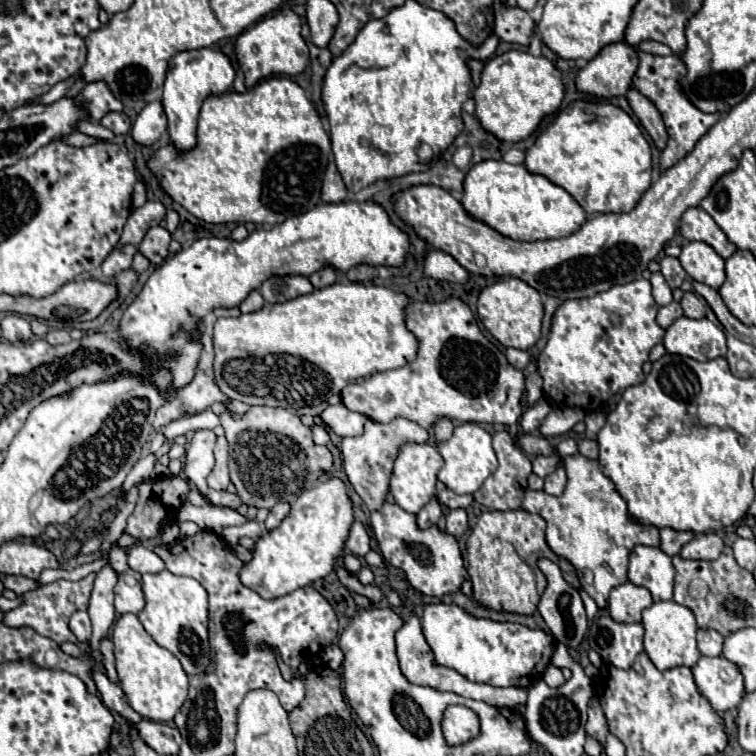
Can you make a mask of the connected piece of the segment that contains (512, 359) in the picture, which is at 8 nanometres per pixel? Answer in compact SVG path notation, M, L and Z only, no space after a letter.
M506 349L506 359L512 367L524 371L524 367L530 363L530 353L528 351L520 351L520 349Z

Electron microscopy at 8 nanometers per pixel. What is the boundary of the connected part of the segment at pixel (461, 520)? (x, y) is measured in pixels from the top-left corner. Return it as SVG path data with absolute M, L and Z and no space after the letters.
M454 509L446 515L446 533L460 539L468 529L468 517L464 509Z

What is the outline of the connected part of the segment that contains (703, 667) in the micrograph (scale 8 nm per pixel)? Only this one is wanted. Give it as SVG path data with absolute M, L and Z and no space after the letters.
M700 657L692 667L698 691L710 701L716 713L736 709L744 693L744 679L726 657Z

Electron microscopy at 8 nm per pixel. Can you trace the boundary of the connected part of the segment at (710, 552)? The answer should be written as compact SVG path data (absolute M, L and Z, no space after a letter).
M706 533L706 535L696 535L692 541L688 541L682 551L680 557L682 559L718 559L720 553L724 549L724 541L718 533Z

